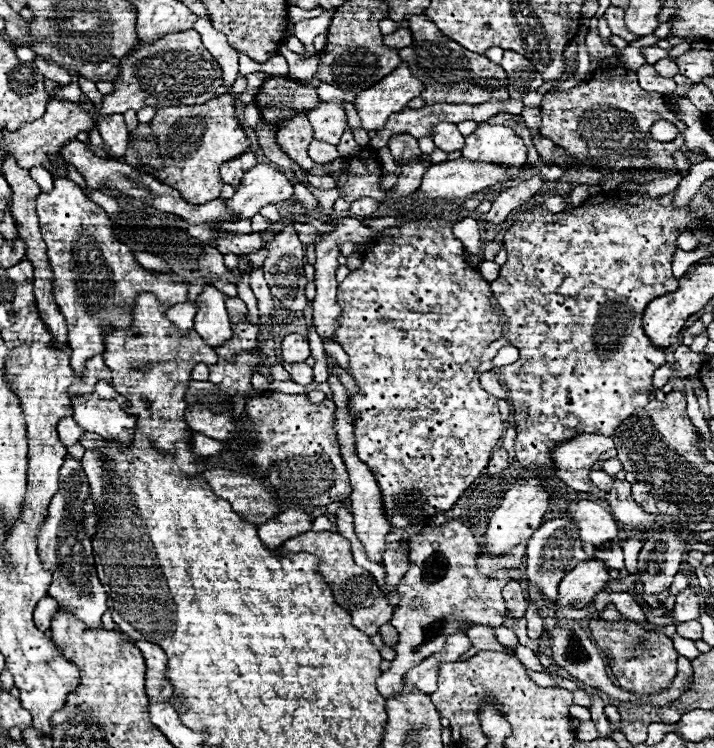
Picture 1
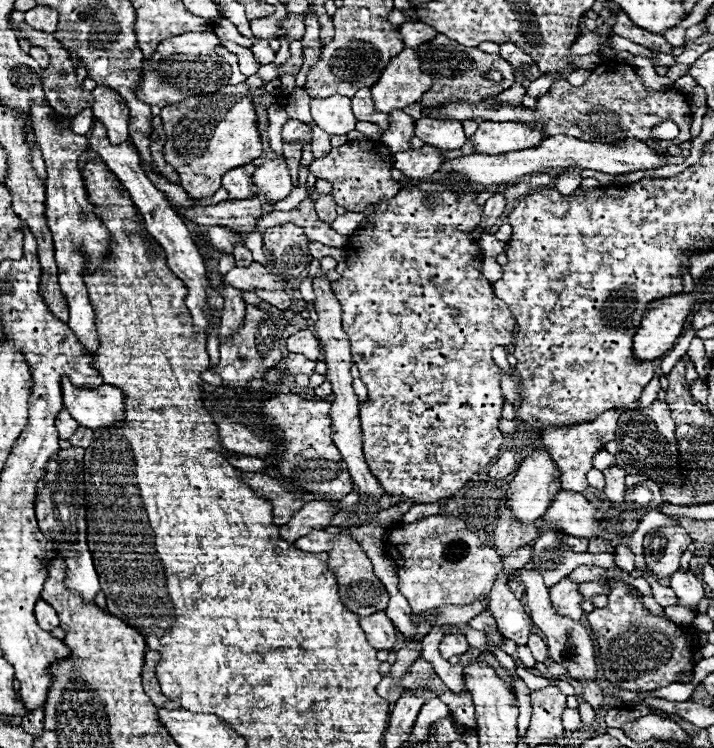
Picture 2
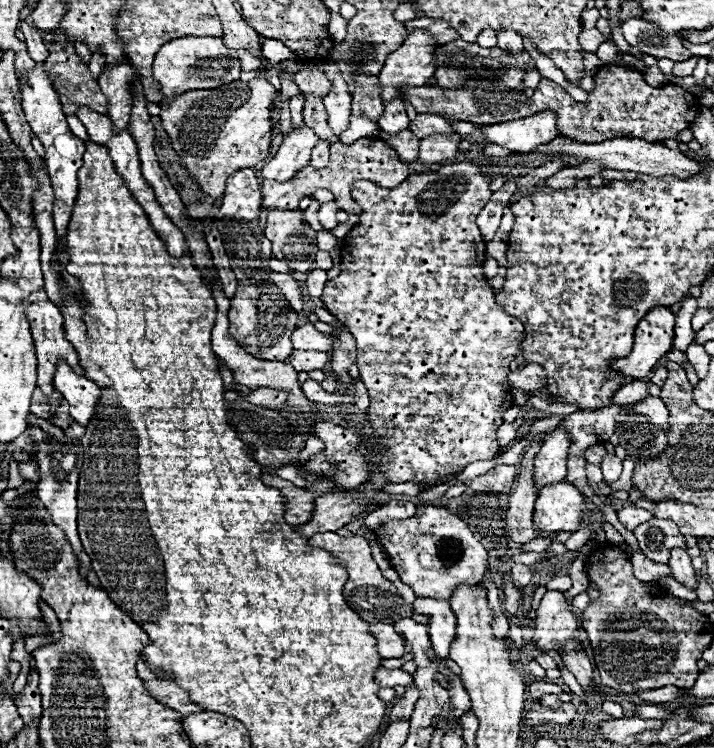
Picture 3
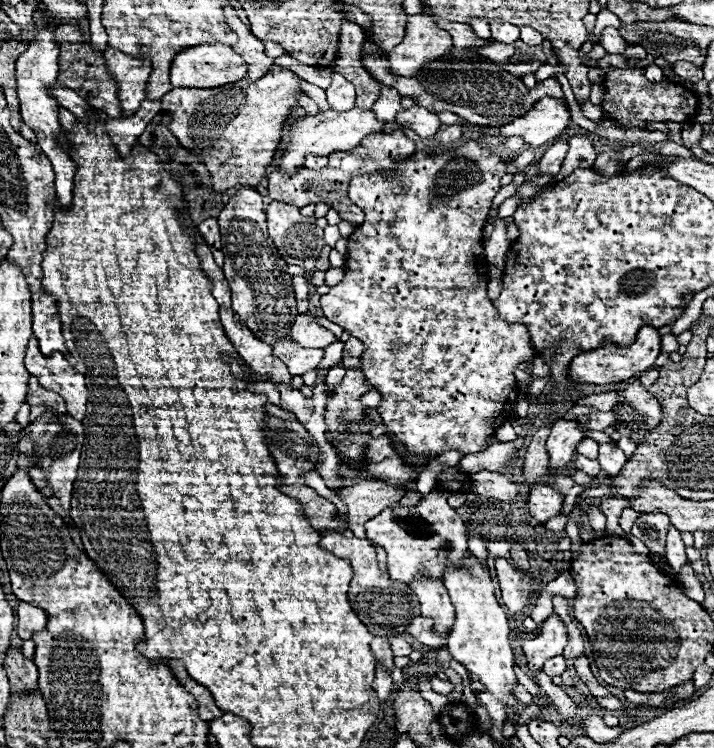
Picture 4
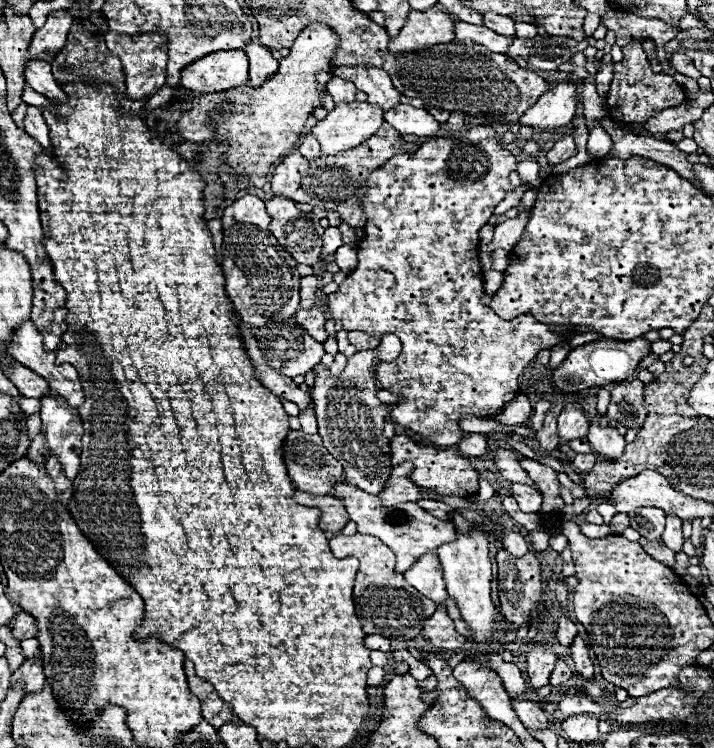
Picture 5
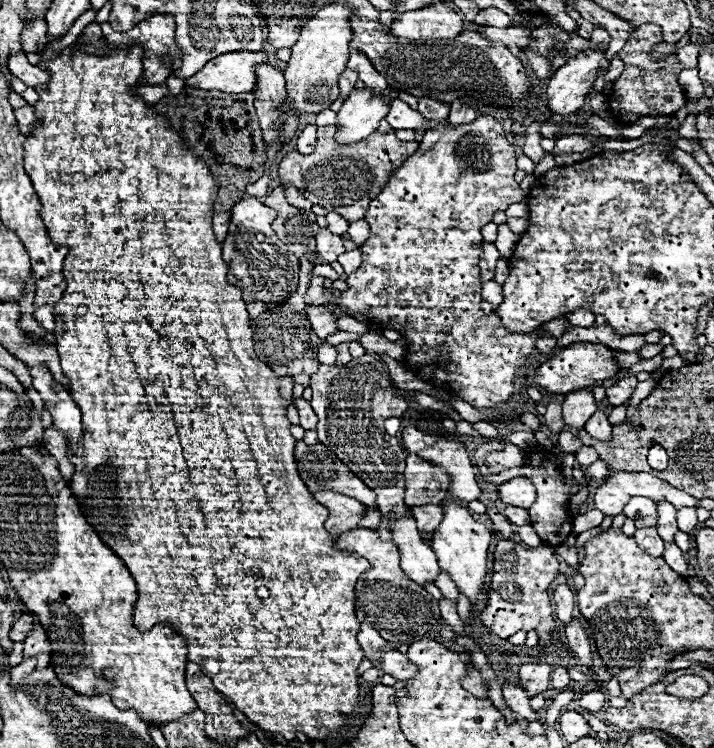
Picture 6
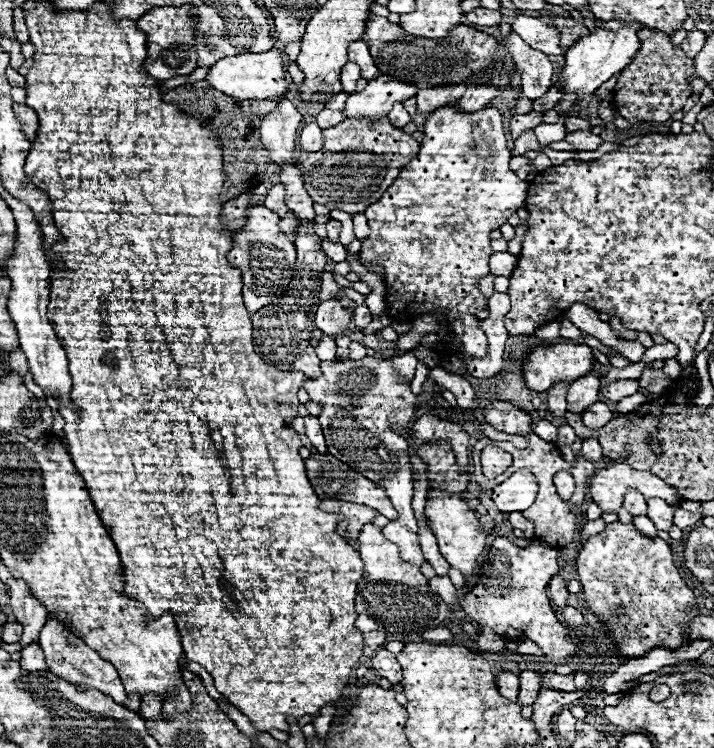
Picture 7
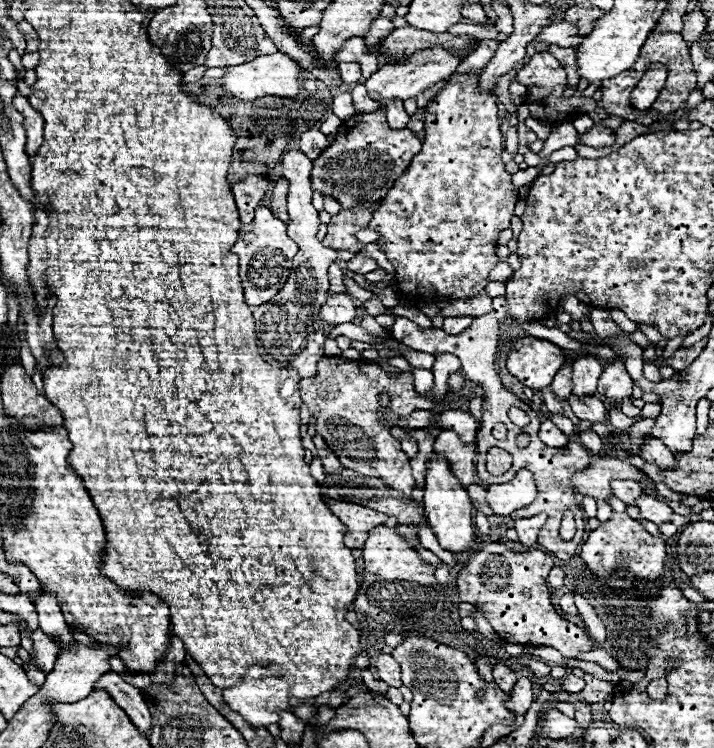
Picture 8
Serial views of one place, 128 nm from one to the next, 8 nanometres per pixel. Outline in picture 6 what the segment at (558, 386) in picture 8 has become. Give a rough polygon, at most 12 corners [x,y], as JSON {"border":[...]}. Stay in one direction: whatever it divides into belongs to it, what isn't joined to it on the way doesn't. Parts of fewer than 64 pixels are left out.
{"border":[[564,394],[554,396],[544,414],[544,428],[550,434],[564,430]]}

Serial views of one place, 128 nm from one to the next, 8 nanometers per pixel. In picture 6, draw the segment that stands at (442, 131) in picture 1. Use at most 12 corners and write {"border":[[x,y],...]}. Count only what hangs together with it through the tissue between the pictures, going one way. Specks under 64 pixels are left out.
{"border":[[394,98],[386,116],[394,130],[420,130],[424,116]]}

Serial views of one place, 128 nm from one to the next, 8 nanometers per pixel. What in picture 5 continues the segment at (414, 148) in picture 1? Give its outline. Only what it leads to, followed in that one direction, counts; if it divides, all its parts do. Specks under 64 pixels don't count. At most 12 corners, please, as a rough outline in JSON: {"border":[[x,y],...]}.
{"border":[[334,68],[388,112],[400,92],[380,68]]}

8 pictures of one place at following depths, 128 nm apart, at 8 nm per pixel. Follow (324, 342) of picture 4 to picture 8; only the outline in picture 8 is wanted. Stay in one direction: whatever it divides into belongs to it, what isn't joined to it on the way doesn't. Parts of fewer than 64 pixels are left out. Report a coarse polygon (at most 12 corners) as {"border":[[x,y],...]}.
{"border":[[348,294],[328,296],[320,320],[328,326],[352,322],[356,306]]}

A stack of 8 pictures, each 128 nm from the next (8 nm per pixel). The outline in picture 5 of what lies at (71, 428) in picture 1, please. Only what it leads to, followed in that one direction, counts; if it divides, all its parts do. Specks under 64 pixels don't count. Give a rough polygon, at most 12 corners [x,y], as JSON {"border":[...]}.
{"border":[[14,362],[8,378],[26,398],[50,394],[48,382]]}

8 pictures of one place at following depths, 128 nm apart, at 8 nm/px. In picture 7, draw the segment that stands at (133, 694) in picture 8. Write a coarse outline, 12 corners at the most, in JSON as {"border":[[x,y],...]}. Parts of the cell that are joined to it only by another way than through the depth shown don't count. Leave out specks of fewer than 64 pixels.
{"border":[[48,616],[40,646],[48,670],[140,712],[116,668]]}

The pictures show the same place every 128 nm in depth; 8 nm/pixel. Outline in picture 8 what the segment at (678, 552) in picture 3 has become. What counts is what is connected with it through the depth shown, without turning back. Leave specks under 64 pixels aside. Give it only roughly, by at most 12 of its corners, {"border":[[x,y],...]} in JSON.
{"border":[[642,494],[636,500],[642,518],[658,526],[674,514],[664,500]]}

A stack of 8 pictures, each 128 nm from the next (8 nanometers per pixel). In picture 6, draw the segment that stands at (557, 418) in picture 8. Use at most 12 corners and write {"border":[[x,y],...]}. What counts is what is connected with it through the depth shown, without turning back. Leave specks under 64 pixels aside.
{"border":[[568,430],[560,432],[558,448],[578,452],[584,444]]}

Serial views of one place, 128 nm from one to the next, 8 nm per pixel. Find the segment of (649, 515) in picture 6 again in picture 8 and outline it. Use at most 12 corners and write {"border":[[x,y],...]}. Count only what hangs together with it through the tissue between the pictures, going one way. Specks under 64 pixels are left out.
{"border":[[612,480],[612,490],[622,502],[636,506],[642,492],[632,480]]}

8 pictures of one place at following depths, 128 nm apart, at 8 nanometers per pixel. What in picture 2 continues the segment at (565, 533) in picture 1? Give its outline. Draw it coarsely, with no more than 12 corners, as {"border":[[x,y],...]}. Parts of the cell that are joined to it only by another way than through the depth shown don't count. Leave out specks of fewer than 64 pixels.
{"border":[[546,528],[532,546],[532,566],[554,586],[580,566],[614,568],[612,554],[572,552],[560,530]]}

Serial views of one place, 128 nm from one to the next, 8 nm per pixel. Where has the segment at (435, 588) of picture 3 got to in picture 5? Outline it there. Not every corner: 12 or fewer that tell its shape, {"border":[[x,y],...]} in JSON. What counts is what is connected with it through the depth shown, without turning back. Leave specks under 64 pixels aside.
{"border":[[332,486],[360,534],[396,554],[404,574],[456,540],[450,520],[416,502],[382,506],[356,486]]}

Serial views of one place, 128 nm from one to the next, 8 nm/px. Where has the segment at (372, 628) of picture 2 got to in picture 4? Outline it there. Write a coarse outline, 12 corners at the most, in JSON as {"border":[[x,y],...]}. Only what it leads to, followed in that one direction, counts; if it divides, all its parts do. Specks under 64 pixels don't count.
{"border":[[386,636],[394,656],[408,656],[412,646],[402,636]]}

